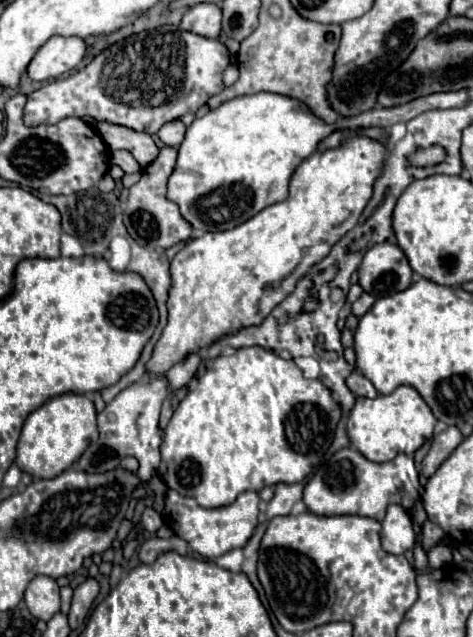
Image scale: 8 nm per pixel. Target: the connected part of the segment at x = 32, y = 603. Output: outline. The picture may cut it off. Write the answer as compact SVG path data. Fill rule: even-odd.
M38 575L30 581L26 589L26 607L28 611L48 621L56 611L60 611L60 595L58 595L58 583L52 577Z

